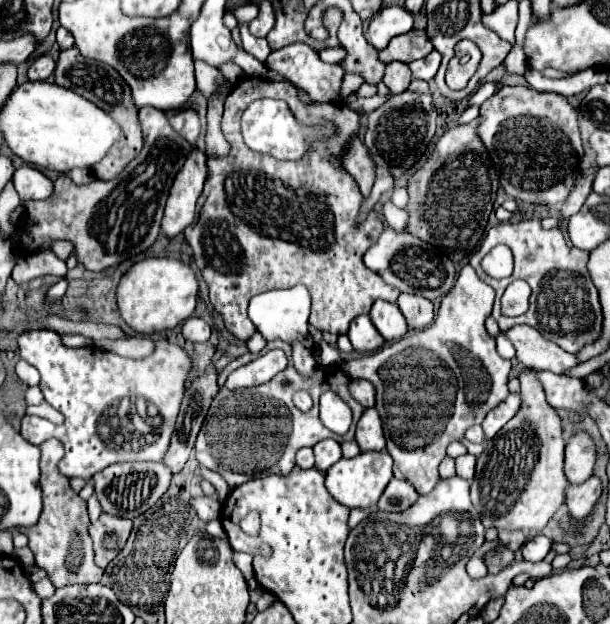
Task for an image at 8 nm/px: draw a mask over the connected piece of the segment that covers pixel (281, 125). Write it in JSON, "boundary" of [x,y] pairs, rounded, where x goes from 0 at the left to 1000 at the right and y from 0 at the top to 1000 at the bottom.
{"boundary":[[[416,160],[397,183],[397,218],[400,231],[407,231],[410,240],[420,240],[426,247],[439,247],[452,256],[489,256],[495,253],[508,231],[518,221],[541,218],[548,212],[544,199],[528,199],[525,205],[502,205],[492,196],[482,192],[472,167],[462,160]]]}

